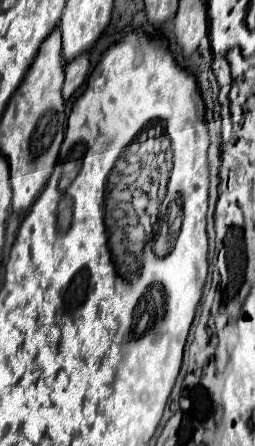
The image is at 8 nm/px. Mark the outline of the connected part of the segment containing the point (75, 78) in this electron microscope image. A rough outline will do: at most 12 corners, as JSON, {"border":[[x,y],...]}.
{"border":[[83,53],[65,65],[63,97],[69,99],[87,79]]}

